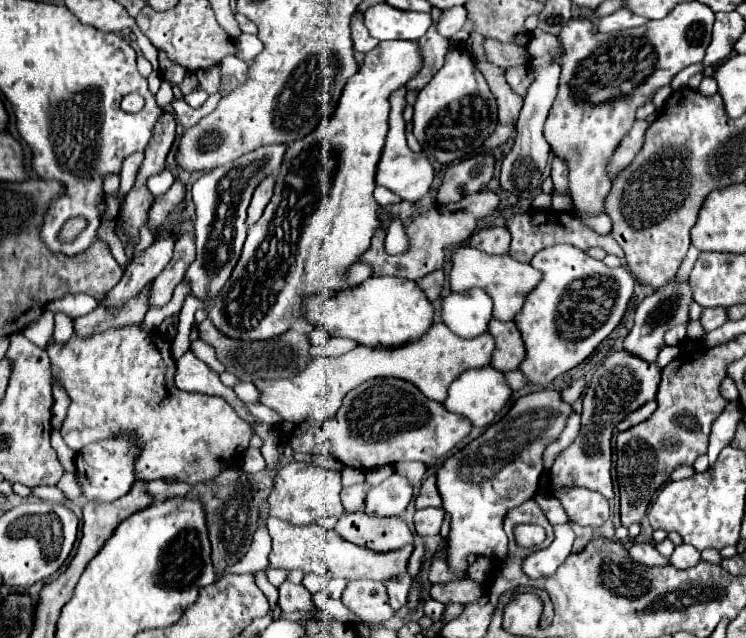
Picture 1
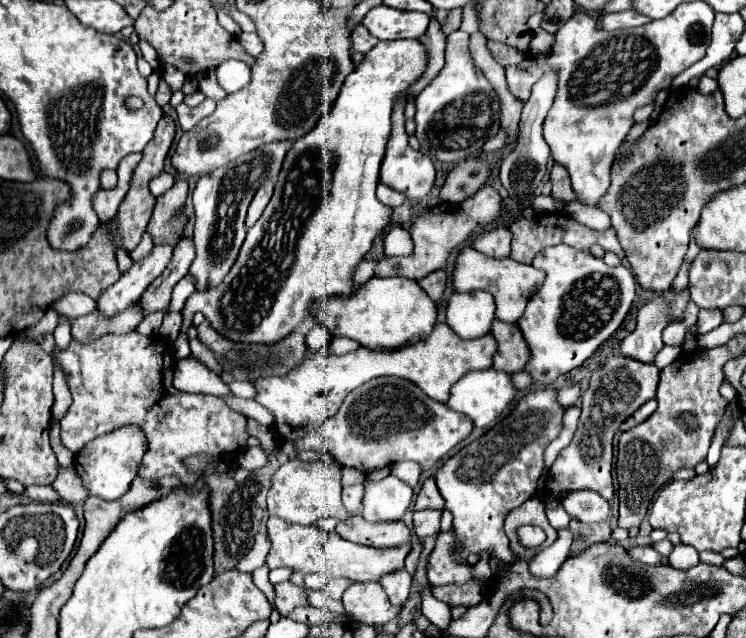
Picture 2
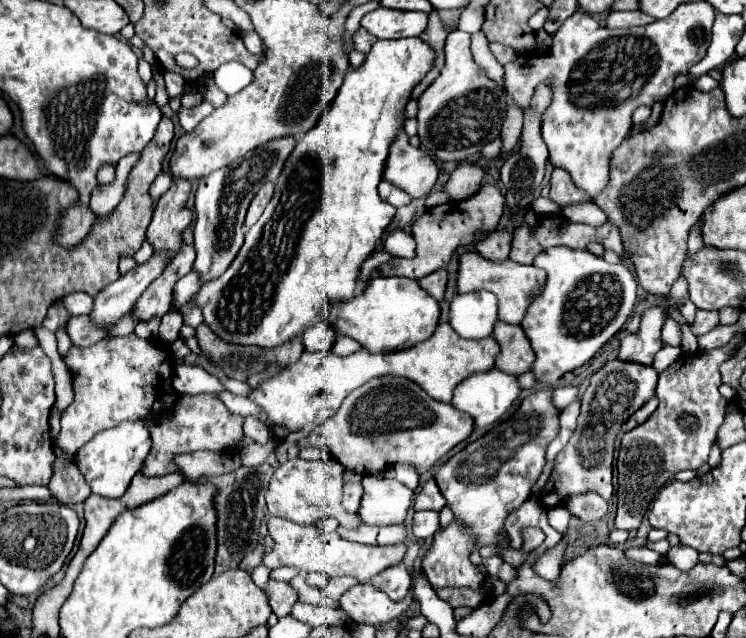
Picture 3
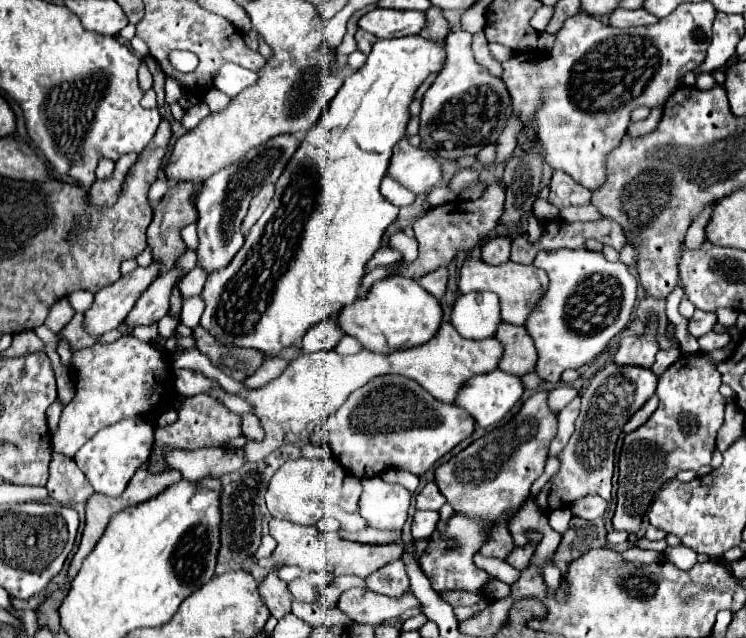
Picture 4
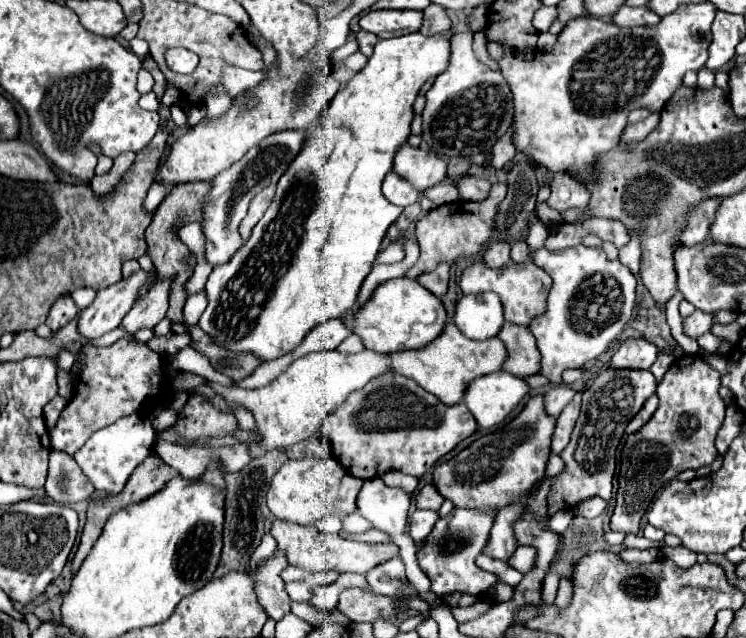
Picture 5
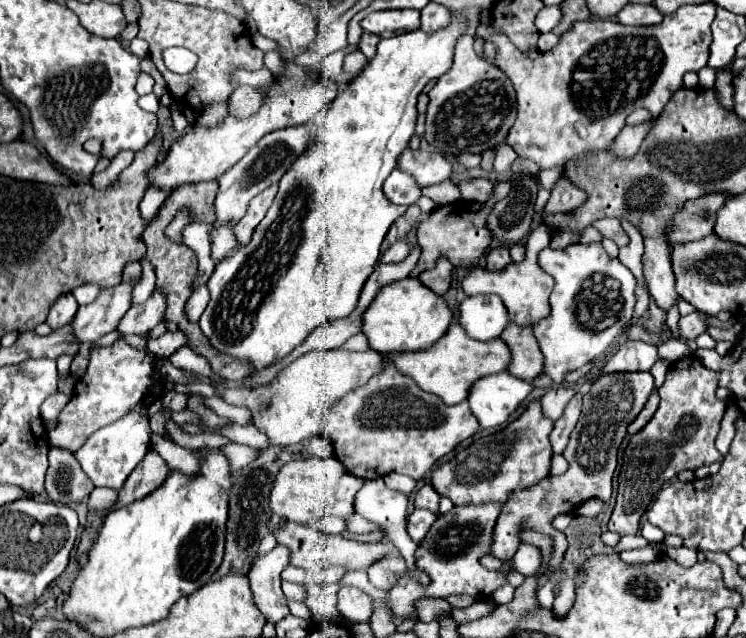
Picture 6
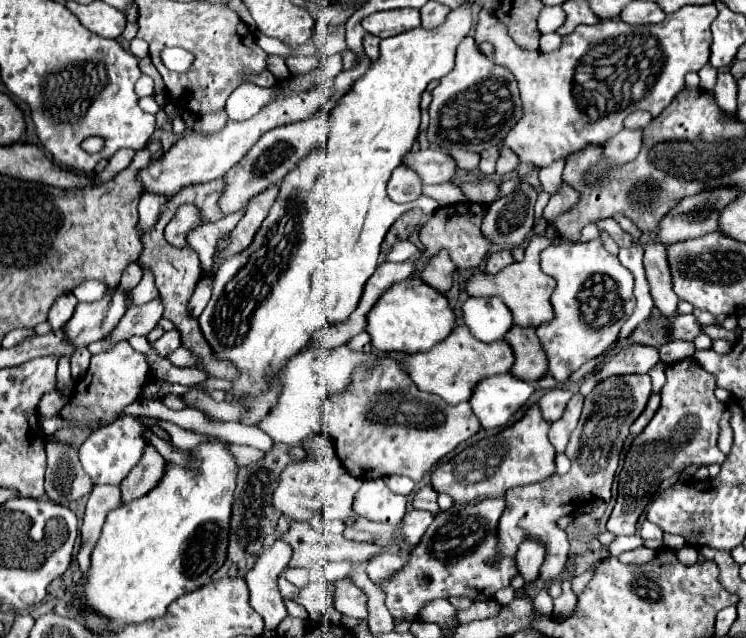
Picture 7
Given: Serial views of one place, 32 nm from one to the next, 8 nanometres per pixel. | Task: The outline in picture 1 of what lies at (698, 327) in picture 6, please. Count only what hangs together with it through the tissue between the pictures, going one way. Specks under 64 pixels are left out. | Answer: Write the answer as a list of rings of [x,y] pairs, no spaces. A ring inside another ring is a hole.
[[[706,308],[700,314],[700,324],[702,324],[704,332],[710,332],[710,330],[720,328],[726,320],[728,320],[728,316],[726,316],[726,310],[724,308]]]

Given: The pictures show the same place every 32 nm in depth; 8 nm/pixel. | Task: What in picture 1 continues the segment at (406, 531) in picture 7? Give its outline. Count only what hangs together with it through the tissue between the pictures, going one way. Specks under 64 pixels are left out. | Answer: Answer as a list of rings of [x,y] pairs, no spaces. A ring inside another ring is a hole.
[[[426,508],[426,510],[416,510],[414,514],[414,526],[418,536],[436,536],[440,534],[444,510],[442,508]]]

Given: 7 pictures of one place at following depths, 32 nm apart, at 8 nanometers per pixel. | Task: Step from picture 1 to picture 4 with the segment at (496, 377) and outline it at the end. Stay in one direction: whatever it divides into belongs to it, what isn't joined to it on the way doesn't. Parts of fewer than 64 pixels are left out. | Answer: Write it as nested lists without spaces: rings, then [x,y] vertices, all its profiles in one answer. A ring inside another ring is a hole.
[[[496,370],[484,376],[474,376],[474,380],[468,380],[456,404],[468,408],[478,426],[490,428],[498,424],[516,406],[522,394],[524,384],[518,376]]]

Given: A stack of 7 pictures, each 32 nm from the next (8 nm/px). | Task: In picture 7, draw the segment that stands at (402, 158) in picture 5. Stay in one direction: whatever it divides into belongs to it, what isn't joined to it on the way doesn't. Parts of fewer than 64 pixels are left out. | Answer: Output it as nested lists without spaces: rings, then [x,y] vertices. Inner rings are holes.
[[[420,150],[416,154],[404,156],[404,164],[412,164],[424,184],[444,184],[452,182],[456,174],[456,160],[442,150]]]

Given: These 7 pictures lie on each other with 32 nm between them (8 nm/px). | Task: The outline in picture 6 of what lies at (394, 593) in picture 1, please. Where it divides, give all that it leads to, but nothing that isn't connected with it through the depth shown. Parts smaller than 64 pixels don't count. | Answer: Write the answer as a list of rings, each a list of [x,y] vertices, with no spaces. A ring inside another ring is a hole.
[[[388,554],[388,556],[376,560],[374,564],[370,564],[366,572],[368,572],[370,582],[376,588],[384,590],[384,588],[388,588],[388,584],[392,584],[392,580],[396,580],[396,576],[400,576],[400,572],[404,572],[404,568],[406,568],[406,564],[400,554],[392,554],[392,556]]]

